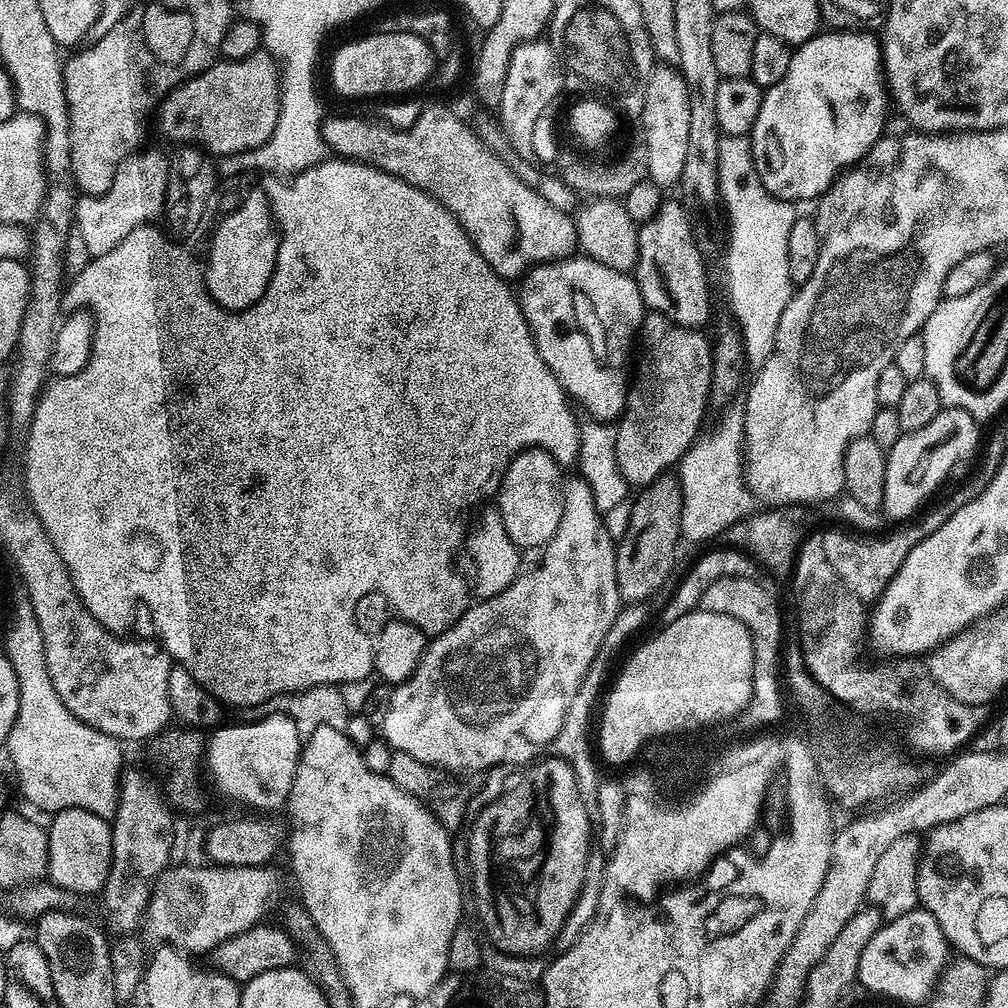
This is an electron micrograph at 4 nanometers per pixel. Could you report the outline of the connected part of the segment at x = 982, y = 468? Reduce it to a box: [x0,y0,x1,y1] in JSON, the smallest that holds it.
[825,436,1005,602]

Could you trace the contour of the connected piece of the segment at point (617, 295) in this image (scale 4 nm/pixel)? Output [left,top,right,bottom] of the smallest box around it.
[519,254,646,421]

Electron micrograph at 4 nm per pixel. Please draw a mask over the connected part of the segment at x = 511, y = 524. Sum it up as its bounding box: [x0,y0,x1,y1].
[494,448,567,550]

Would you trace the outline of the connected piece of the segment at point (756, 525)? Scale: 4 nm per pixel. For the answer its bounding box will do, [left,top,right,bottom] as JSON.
[722,504,813,578]

